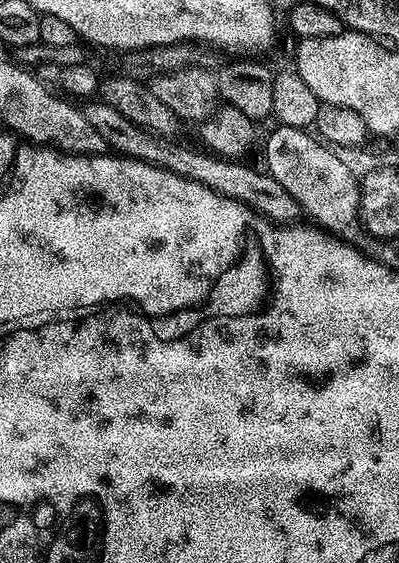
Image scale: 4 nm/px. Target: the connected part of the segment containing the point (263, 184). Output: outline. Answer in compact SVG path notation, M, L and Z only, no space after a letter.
M101 100L87 103L83 107L85 118L92 126L96 127L100 136L104 138L107 147L117 155L130 156L135 160L143 160L148 164L154 164L159 168L169 170L180 177L186 177L190 181L200 182L219 196L231 197L251 208L251 211L258 213L262 219L269 220L275 226L290 226L295 223L297 216L301 217L303 211L301 206L276 182L276 178L269 176L269 173L256 170L246 162L223 158L206 150L202 152L182 146L175 139L155 136L149 131L139 127L120 114L118 110L104 103Z

